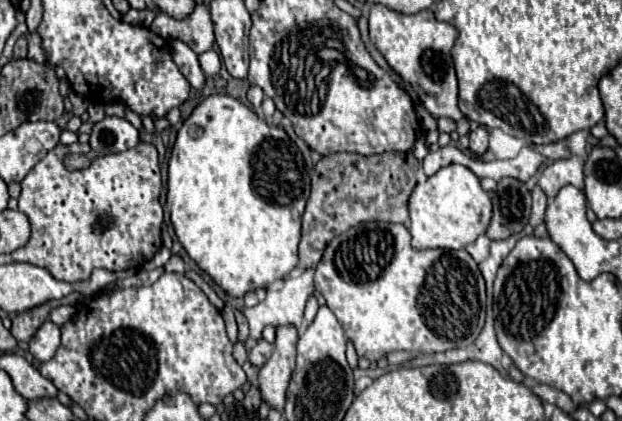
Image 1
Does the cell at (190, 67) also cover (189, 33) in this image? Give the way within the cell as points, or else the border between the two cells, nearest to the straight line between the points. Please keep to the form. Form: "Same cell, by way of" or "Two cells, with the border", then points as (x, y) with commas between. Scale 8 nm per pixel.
Two cells, with the border (170, 41), (183, 41), (194, 53), (199, 55)

